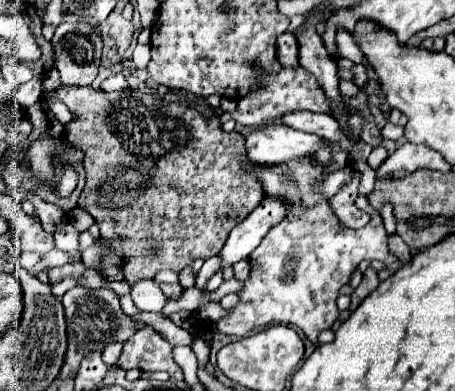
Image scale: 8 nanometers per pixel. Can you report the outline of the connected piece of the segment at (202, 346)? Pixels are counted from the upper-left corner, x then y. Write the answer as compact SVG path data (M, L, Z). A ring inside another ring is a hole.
M196 338L192 348L194 348L194 354L198 356L198 366L200 366L200 368L206 368L206 364L208 364L208 356L210 356L208 342L202 340L202 338Z

